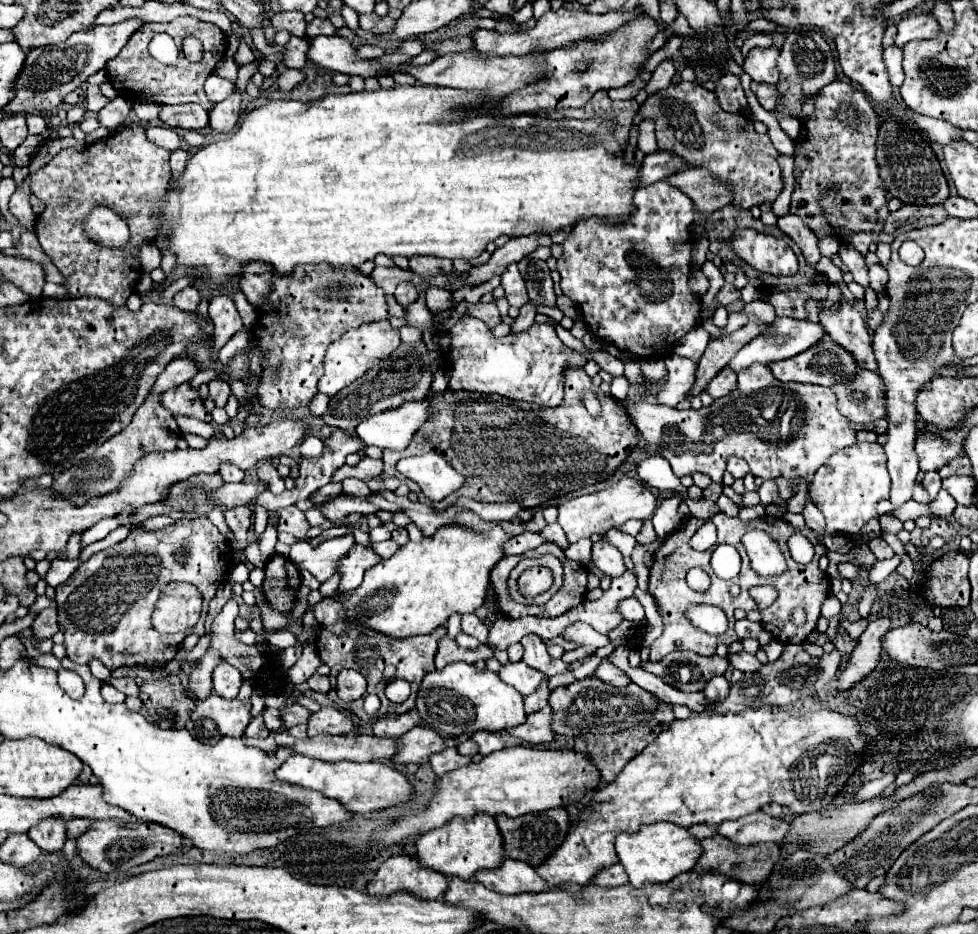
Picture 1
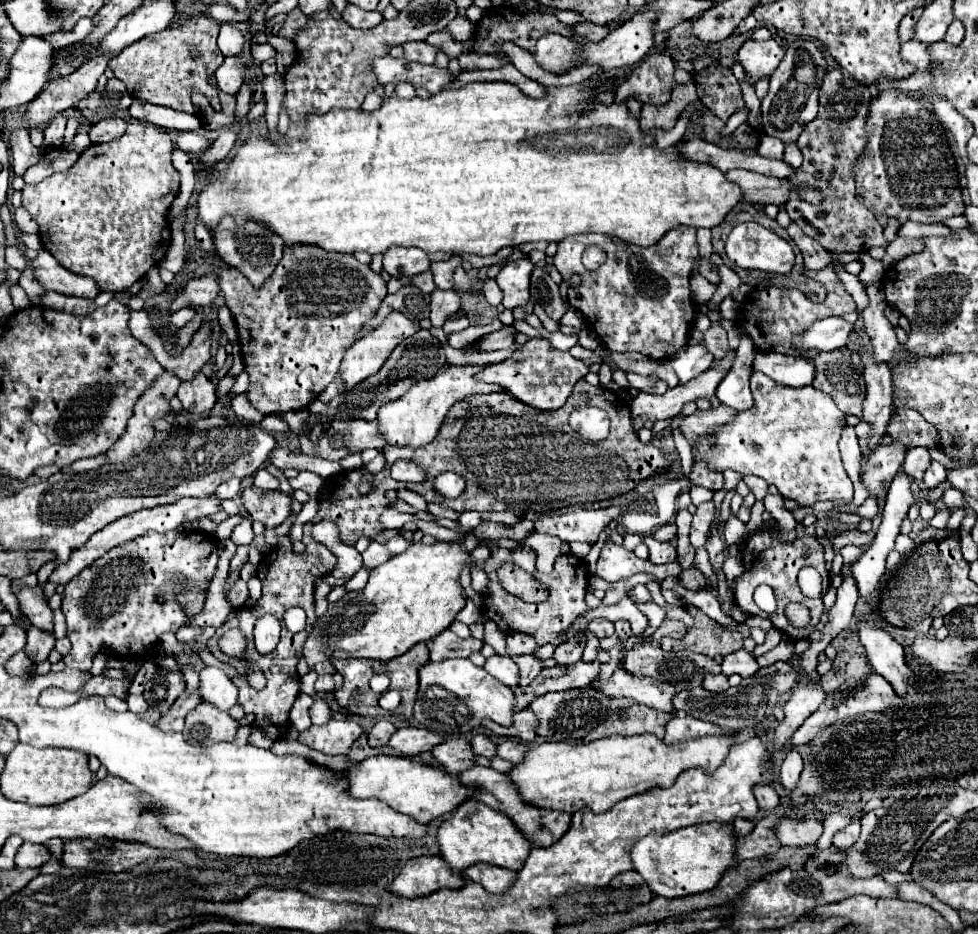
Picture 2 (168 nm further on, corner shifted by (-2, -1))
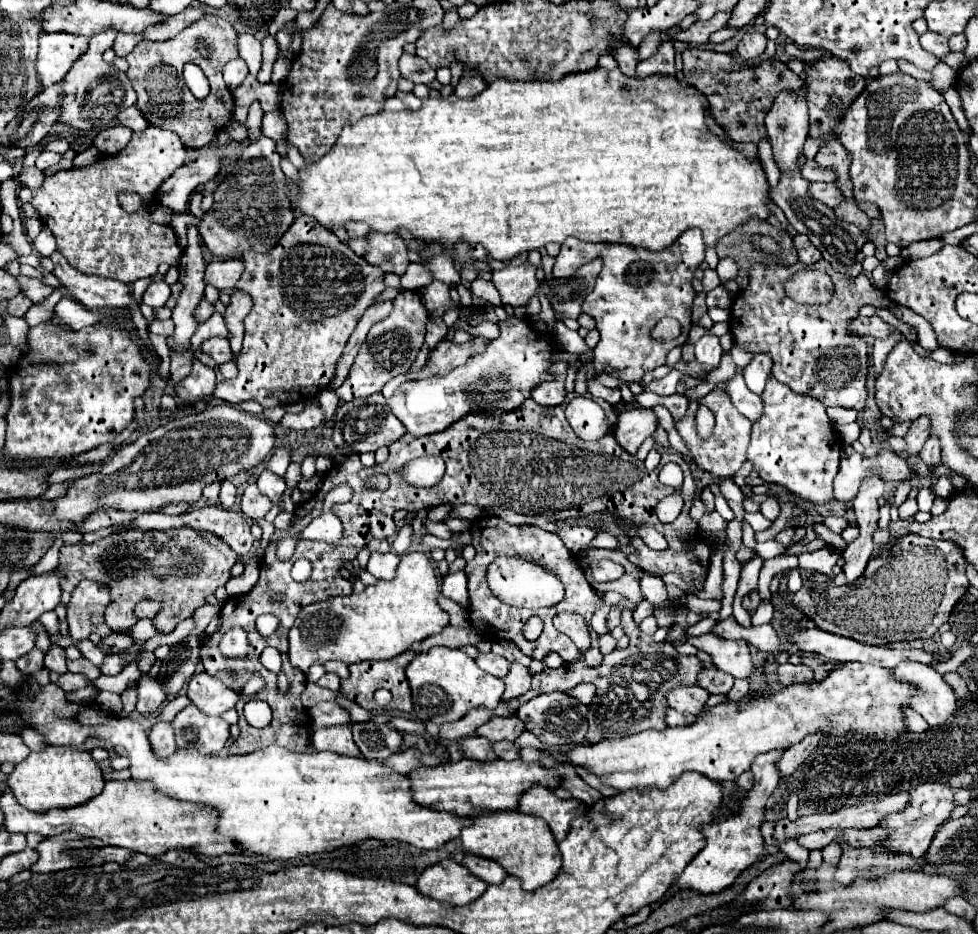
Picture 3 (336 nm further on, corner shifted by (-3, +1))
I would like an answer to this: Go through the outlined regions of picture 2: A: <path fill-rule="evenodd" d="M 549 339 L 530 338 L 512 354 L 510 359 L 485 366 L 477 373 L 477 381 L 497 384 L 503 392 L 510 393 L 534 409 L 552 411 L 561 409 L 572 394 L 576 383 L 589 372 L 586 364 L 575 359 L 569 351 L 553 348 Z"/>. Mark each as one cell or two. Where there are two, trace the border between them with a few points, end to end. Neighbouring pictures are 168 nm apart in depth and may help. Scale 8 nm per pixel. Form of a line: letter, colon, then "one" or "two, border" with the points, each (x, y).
A: one

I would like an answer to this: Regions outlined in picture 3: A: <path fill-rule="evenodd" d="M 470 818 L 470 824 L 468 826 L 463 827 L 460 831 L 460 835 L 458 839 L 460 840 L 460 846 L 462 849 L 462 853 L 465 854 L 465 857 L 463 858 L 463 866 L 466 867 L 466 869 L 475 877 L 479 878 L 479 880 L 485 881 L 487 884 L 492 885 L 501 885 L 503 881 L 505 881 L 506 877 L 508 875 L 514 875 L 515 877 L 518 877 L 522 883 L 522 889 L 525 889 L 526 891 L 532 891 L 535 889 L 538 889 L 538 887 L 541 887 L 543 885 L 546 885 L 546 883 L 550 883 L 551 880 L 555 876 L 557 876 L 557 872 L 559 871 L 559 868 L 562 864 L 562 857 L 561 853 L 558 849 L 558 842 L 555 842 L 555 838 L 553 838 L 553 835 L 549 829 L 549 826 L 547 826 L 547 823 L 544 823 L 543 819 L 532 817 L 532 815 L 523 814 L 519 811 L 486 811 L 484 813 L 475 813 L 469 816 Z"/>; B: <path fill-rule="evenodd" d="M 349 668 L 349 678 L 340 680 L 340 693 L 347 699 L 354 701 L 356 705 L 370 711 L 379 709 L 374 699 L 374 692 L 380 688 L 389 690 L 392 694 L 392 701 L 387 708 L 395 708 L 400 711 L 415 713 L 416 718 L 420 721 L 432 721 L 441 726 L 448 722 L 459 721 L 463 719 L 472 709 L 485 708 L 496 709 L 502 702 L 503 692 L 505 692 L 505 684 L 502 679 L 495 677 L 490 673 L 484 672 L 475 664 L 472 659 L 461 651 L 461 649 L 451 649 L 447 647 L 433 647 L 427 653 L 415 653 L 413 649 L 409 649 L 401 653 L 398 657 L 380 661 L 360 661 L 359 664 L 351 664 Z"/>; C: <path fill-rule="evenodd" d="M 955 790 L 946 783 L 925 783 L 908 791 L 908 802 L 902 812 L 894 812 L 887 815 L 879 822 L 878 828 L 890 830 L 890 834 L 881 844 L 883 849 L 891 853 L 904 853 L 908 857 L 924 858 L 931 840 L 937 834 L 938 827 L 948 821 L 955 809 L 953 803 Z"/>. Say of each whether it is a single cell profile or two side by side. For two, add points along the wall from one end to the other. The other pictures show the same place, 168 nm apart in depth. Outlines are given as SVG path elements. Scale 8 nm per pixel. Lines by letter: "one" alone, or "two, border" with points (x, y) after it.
A: two, border (465, 854), (477, 854), (490, 858), (508, 874)
B: two, border (418, 654), (406, 665), (404, 671), (411, 692), (413, 710)
C: one

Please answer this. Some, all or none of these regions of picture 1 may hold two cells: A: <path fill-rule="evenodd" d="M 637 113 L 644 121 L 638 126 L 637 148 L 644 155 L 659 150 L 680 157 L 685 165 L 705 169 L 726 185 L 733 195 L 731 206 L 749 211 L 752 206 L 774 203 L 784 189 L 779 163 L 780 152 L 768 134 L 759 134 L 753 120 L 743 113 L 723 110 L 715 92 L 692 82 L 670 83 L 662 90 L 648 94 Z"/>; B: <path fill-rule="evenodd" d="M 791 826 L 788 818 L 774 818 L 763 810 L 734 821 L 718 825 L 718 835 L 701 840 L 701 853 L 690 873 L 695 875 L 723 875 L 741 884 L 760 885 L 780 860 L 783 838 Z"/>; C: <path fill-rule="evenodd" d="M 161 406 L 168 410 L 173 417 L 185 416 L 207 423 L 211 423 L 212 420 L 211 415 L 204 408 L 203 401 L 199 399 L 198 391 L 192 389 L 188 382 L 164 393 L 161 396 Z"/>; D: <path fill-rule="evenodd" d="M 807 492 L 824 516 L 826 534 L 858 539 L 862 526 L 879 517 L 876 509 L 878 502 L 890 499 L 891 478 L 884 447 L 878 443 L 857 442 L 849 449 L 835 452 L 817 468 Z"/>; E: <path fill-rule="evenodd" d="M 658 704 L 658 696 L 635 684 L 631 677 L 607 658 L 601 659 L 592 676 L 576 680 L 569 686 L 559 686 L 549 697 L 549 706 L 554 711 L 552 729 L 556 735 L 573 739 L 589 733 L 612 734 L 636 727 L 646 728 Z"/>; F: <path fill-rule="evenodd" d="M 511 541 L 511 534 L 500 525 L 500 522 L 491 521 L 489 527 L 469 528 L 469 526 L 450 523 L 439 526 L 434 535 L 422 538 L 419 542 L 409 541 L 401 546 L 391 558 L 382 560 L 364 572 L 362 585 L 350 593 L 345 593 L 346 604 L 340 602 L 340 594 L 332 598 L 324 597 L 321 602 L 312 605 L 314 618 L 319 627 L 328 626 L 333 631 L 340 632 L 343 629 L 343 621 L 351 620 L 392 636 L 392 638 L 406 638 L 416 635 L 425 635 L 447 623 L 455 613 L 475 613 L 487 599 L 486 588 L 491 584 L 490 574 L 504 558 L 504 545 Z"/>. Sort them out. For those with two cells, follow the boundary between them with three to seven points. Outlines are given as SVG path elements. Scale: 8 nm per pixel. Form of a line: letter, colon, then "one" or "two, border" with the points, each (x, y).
A: two, border (644, 121), (650, 120), (652, 122), (656, 145), (659, 148)
B: two, border (718, 835), (723, 835), (737, 845), (753, 845), (760, 842), (775, 842), (780, 845)
C: one
D: one
E: two, border (592, 676), (614, 686), (625, 685), (631, 679)
F: one

